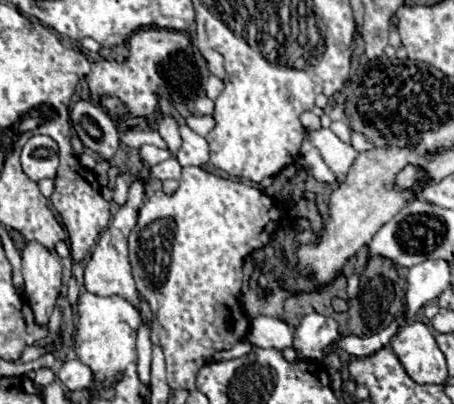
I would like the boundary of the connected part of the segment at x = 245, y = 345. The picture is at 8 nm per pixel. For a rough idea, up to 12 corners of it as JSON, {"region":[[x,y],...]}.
{"region":[[249,340],[237,342],[231,350],[217,352],[215,362],[231,360],[251,352]]}

